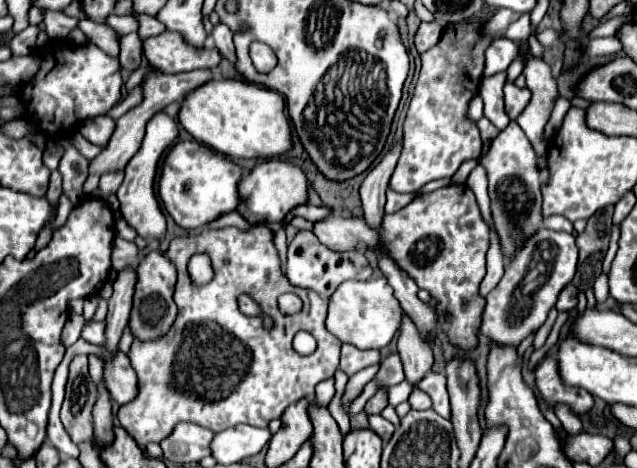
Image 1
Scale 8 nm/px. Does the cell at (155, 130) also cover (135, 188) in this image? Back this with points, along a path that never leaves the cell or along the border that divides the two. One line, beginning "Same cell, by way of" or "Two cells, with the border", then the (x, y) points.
Same cell, by way of (148, 159)

